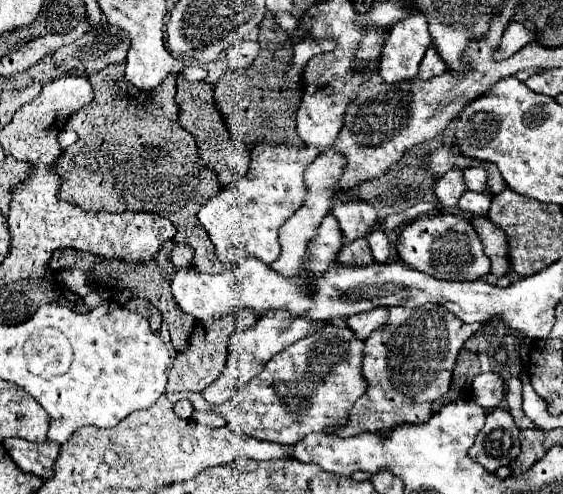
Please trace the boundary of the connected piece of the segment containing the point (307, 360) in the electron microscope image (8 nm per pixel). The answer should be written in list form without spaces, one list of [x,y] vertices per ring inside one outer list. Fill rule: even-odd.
[[[327,325],[277,353],[251,383],[241,387],[227,405],[217,407],[217,411],[235,433],[279,445],[295,445],[309,433],[323,433],[325,427],[341,427],[347,421],[351,405],[367,389],[361,359],[363,341],[347,327]]]

